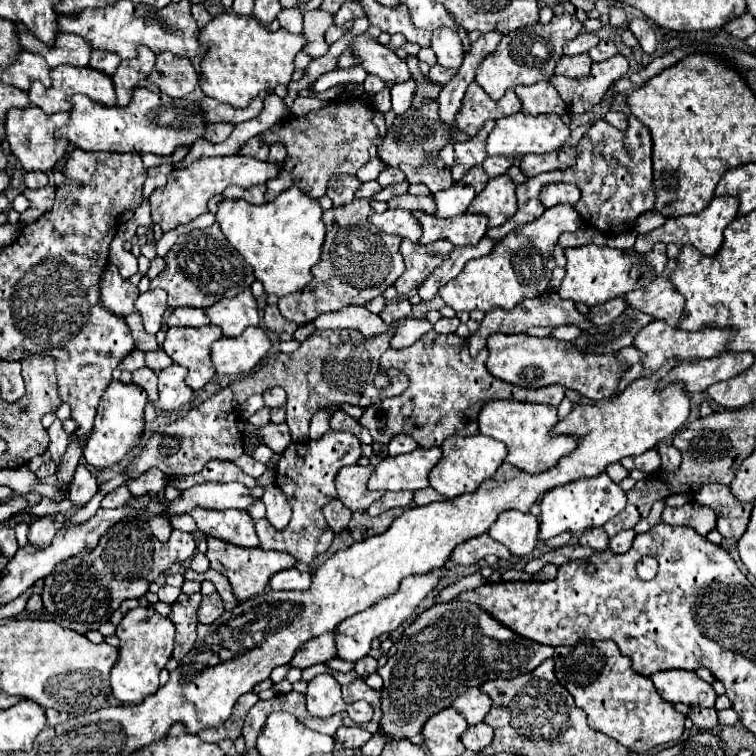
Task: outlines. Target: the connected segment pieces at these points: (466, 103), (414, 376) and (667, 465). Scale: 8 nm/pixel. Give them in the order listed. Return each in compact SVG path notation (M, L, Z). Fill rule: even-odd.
M476 82L468 86L468 92L462 100L462 108L456 114L456 126L466 136L476 136L476 132L484 126L486 120L498 120L520 112L520 100L514 90L508 90L498 102L492 102L490 96L478 88Z
M428 332L408 348L386 350L382 358L392 368L404 372L410 382L408 388L402 392L402 396L384 398L382 402L368 406L364 410L364 416L359 419L360 424L372 432L372 436L380 430L378 426L384 420L386 444L392 440L392 436L398 434L412 434L422 448L442 446L442 442L454 434L474 436L478 432L476 416L488 400L502 398L502 400L518 400L530 404L548 404L556 408L564 398L564 388L560 388L558 384L540 388L536 392L528 392L526 388L516 388L514 384L504 384L502 380L494 380L494 376L488 376L486 370L488 350L484 348L476 358L470 358L468 340L456 334Z
M660 442L660 444L656 446L656 450L658 450L660 458L662 458L662 468L674 472L674 470L678 468L680 460L682 460L680 452L676 452L676 448L672 448L670 444L664 444L664 442Z

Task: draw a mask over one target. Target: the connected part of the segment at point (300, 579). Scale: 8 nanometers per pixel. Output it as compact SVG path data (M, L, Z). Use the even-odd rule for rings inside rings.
M296 568L280 570L270 578L272 590L308 590L310 588L310 572L298 572Z

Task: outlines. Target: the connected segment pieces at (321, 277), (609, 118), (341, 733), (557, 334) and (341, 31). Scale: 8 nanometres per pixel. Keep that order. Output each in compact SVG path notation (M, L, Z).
M358 198L324 212L326 240L322 244L322 260L314 268L314 280L304 290L280 296L278 300L278 308L286 320L302 326L324 312L336 312L344 306L366 306L398 280L404 272L398 252L402 240L398 236L384 236L384 232L366 220L370 216L368 212L372 214L370 204Z
M608 112L608 114L604 116L604 120L606 120L608 124L612 124L614 128L622 130L622 132L628 128L628 118L626 118L622 112Z
M342 726L338 732L336 732L336 742L340 742L344 748L350 748L350 750L358 750L362 748L368 740L370 740L370 732L364 730L364 728L348 728L348 726Z
M558 326L558 328L554 328L554 330L550 332L552 338L564 340L564 342L572 342L578 334L580 334L580 328L576 328L576 326Z
M350 22L344 24L344 26L330 26L330 28L326 30L326 42L328 42L328 44L334 44L338 38L342 38L342 36L350 30L350 26L352 26Z

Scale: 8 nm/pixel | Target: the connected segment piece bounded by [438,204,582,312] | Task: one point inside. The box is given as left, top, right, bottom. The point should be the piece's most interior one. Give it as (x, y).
(520, 266)

